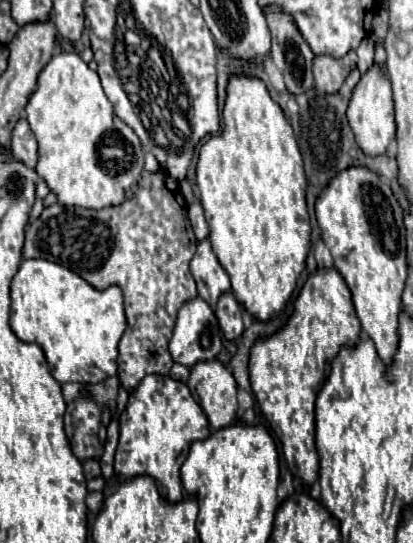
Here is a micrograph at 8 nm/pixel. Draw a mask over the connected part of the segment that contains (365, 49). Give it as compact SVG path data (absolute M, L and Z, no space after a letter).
M369 36L361 40L361 46L357 46L357 56L359 56L357 66L359 66L361 74L367 72L369 66L373 64L373 48L375 48L375 42L373 42Z

